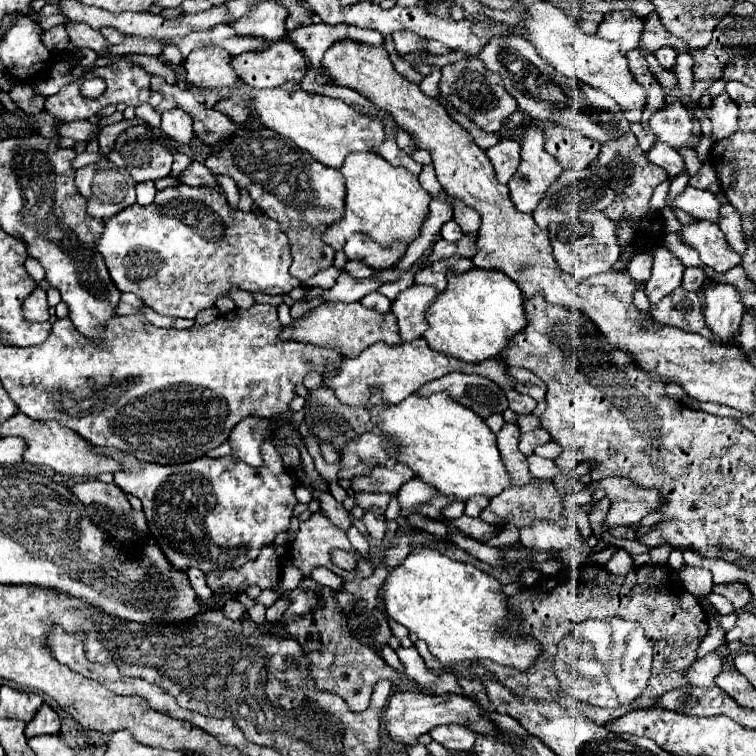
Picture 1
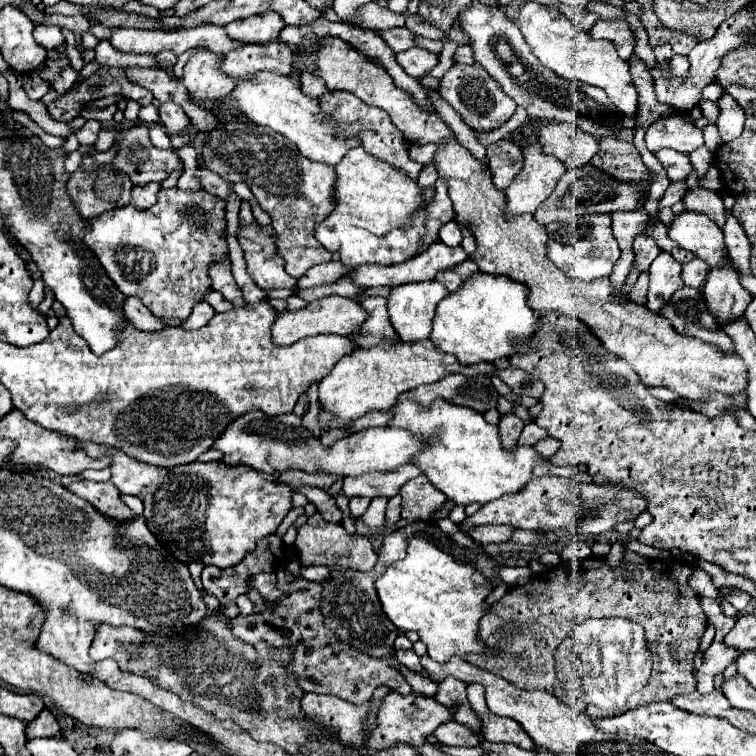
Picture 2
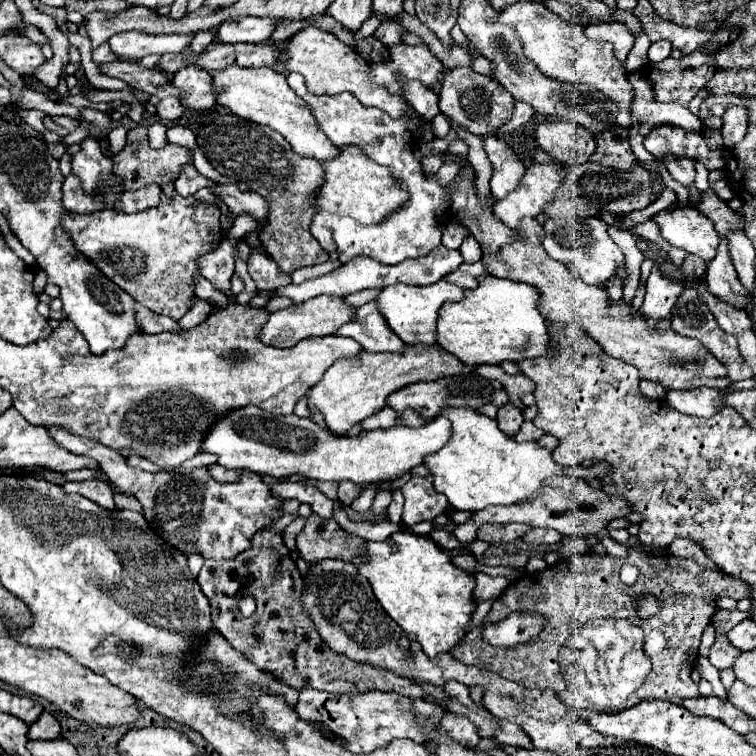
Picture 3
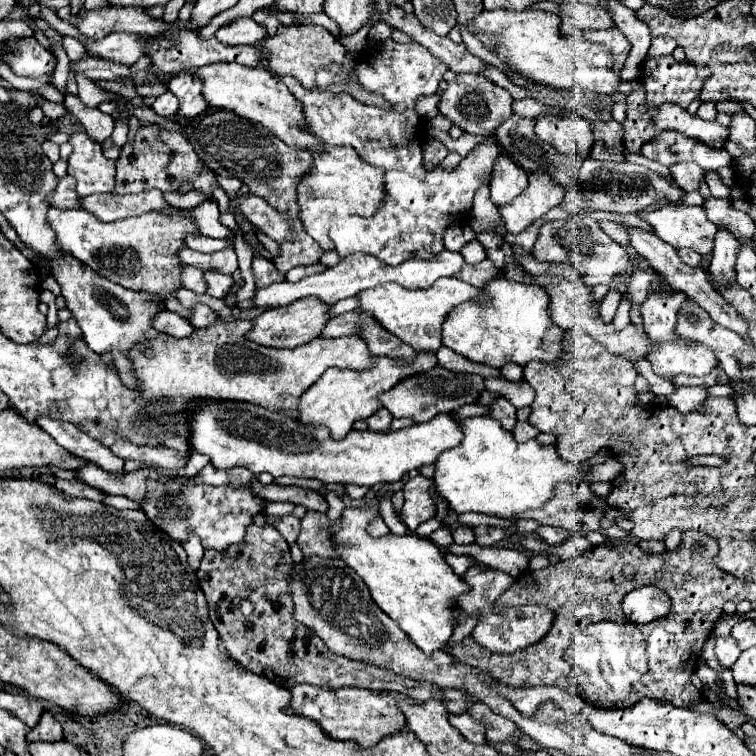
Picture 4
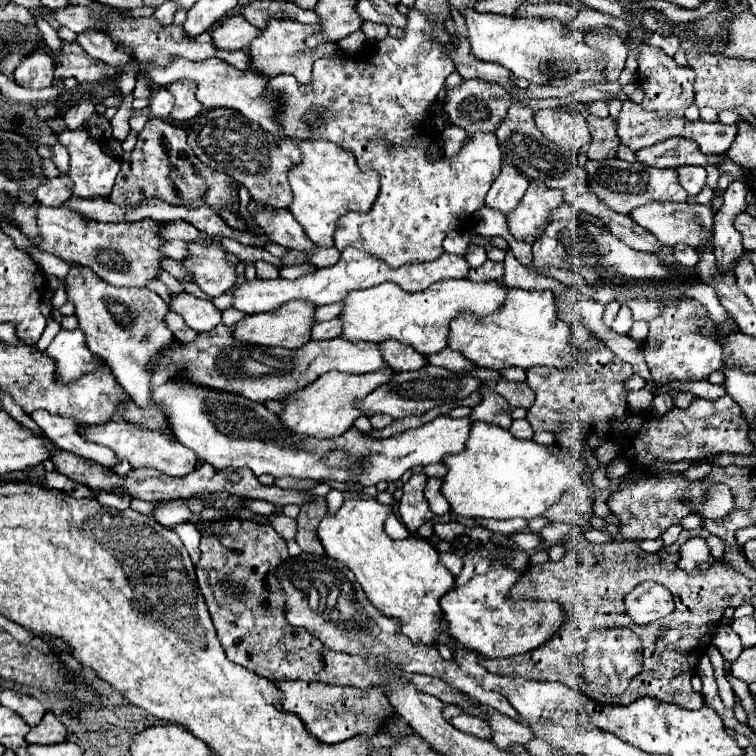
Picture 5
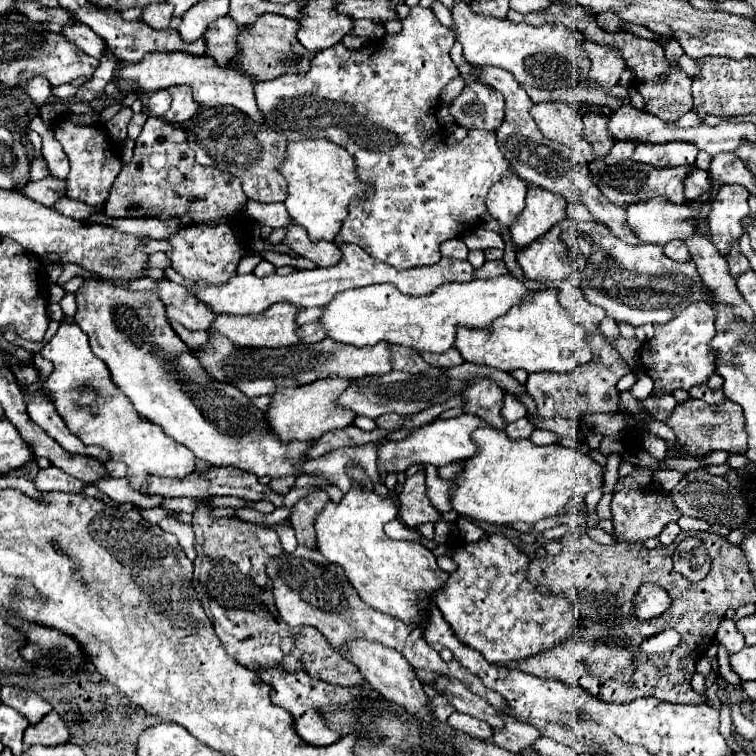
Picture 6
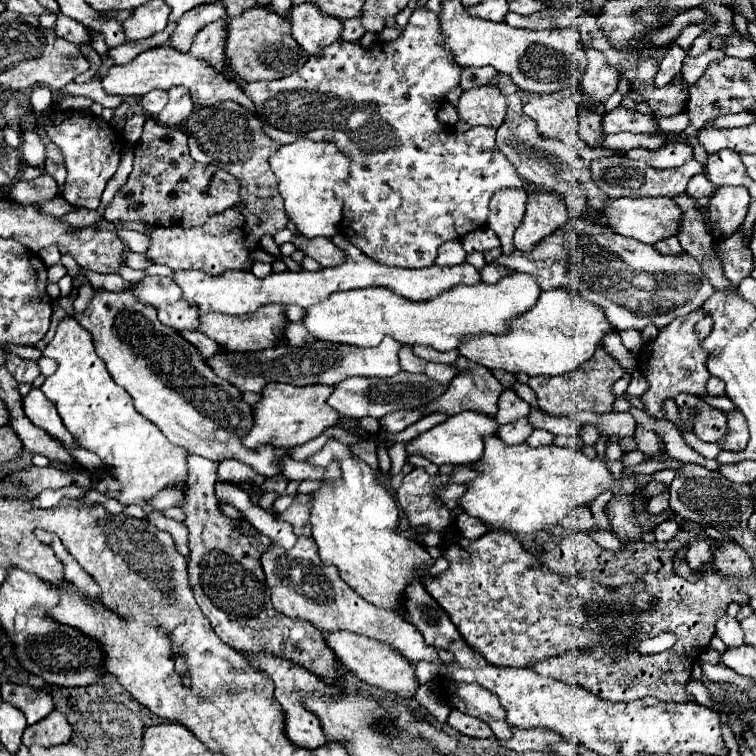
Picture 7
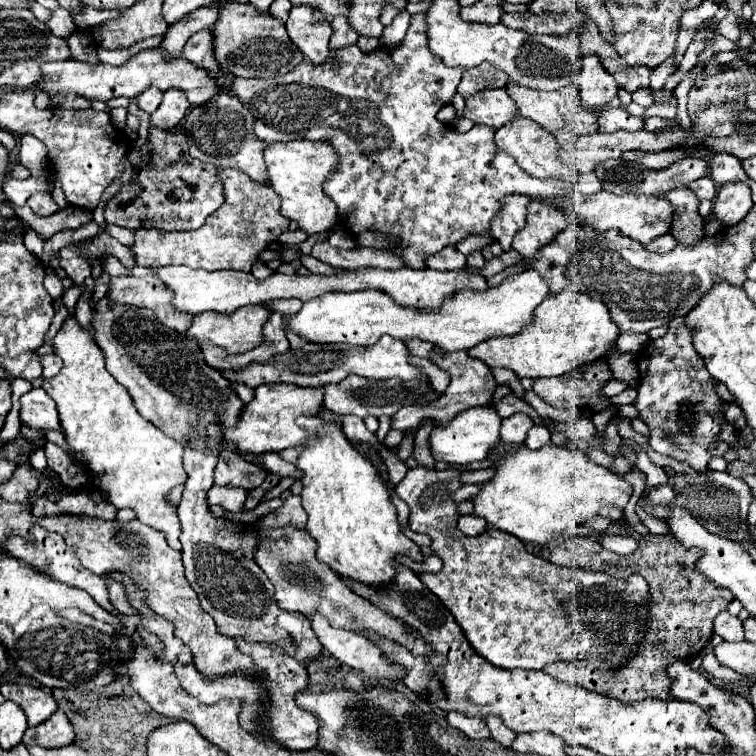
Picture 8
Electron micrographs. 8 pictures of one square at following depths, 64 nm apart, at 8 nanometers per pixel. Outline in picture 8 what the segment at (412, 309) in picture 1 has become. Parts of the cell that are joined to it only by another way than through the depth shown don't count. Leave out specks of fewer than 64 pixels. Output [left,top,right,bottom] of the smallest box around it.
[284,270,550,352]

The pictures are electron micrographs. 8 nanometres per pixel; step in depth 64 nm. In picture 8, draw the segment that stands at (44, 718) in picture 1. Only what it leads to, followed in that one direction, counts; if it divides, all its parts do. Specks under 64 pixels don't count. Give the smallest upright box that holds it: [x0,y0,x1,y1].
[24,710,74,748]

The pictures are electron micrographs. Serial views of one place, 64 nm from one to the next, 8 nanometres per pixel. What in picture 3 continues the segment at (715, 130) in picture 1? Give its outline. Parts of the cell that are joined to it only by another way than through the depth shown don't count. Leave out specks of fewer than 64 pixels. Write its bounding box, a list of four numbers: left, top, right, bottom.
[722,106,748,150]

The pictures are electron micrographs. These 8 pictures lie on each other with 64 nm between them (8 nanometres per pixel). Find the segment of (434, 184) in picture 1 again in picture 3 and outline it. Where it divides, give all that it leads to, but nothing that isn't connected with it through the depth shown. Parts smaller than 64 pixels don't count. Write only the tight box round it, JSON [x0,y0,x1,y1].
[422,152,446,174]

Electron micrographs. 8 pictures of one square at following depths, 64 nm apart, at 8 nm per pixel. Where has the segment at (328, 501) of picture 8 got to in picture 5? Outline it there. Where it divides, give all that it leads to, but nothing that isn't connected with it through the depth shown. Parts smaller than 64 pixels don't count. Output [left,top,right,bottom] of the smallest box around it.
[318,496,454,646]

